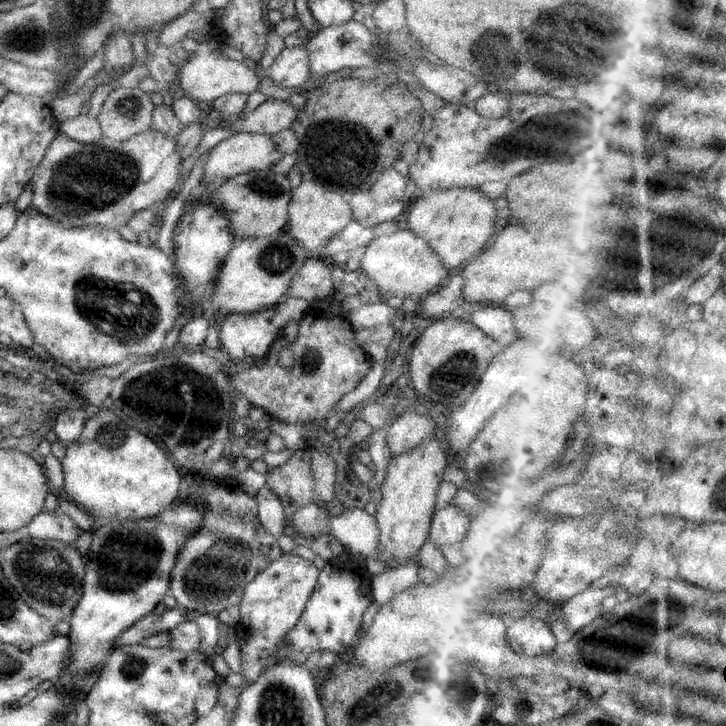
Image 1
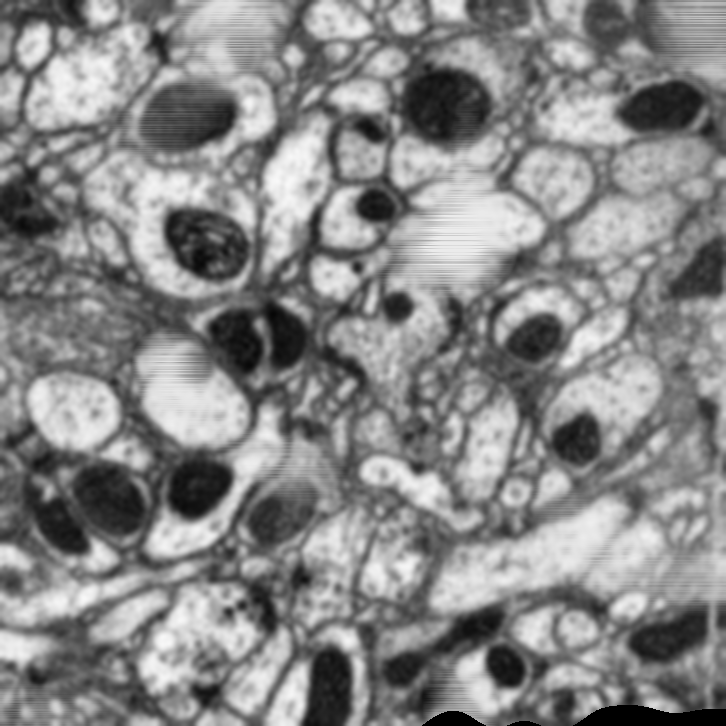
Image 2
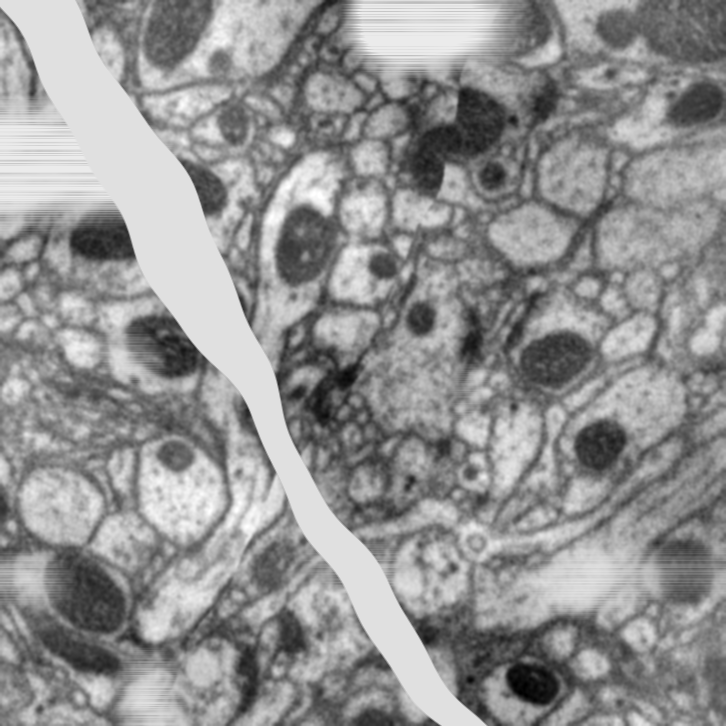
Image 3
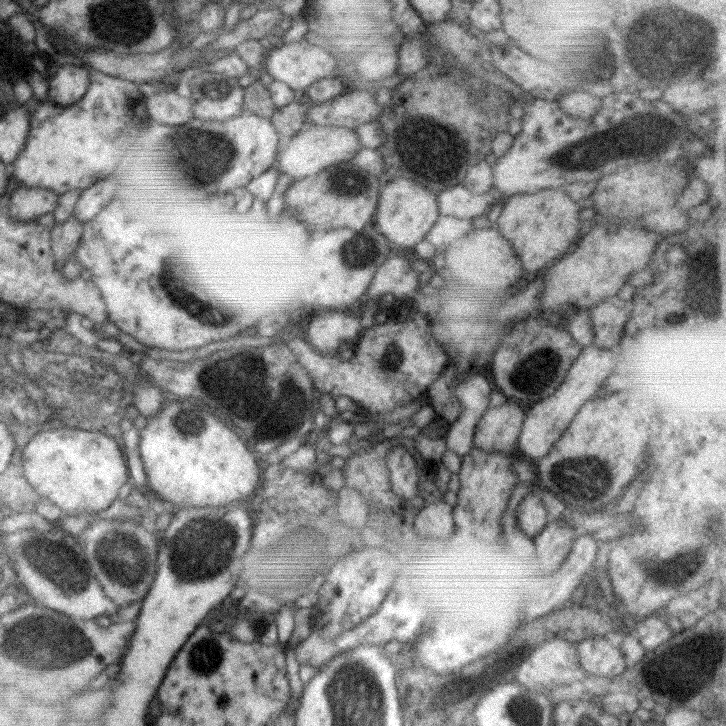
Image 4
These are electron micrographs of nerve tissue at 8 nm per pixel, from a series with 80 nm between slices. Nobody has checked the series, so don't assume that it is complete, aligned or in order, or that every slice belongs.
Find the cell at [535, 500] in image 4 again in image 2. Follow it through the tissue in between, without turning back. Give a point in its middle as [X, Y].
[517, 492]

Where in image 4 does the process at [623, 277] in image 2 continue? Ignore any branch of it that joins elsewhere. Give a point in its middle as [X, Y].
[608, 321]

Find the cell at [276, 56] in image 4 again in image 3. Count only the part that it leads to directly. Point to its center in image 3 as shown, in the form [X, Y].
[324, 94]

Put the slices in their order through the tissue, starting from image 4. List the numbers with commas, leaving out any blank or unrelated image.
4, 1, 2, 3

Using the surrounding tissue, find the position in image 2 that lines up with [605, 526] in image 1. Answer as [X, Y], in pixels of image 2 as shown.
[664, 525]

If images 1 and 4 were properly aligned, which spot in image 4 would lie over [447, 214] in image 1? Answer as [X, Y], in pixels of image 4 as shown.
[535, 210]

